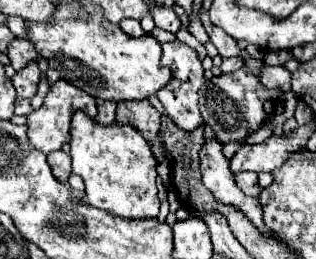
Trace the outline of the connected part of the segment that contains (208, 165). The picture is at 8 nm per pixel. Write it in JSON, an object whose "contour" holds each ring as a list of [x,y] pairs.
{"contour":[[[206,140],[202,152],[202,182],[214,194],[214,198],[222,204],[234,206],[240,210],[266,238],[280,240],[262,220],[262,206],[258,198],[244,196],[244,192],[234,184],[234,174],[230,172],[230,164],[222,154],[222,144],[218,140]]]}

